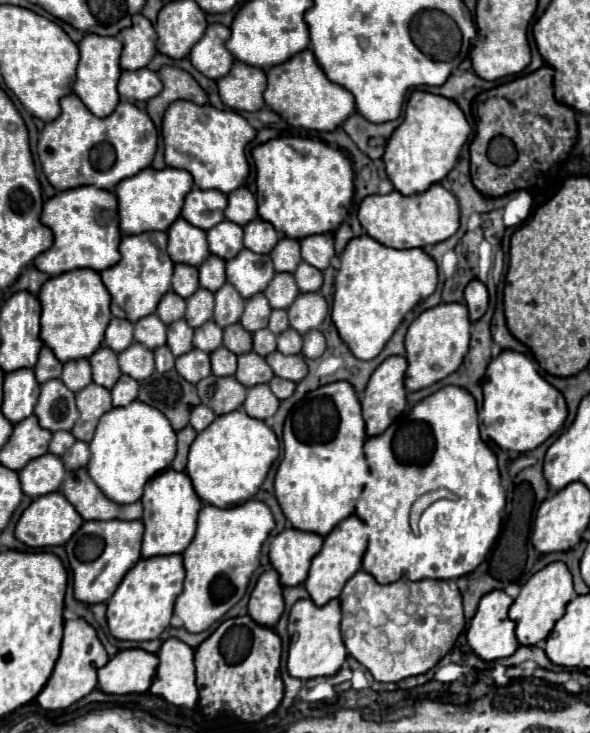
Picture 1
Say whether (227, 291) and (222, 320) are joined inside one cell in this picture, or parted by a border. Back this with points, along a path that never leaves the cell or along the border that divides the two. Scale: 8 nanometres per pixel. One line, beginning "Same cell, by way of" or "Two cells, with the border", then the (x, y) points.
Same cell, by way of (222, 301)

